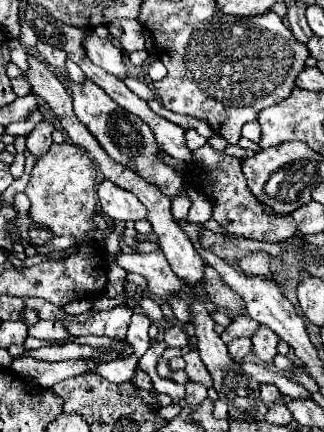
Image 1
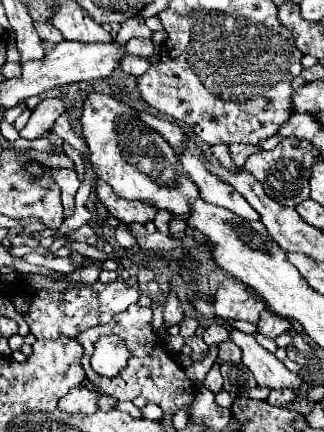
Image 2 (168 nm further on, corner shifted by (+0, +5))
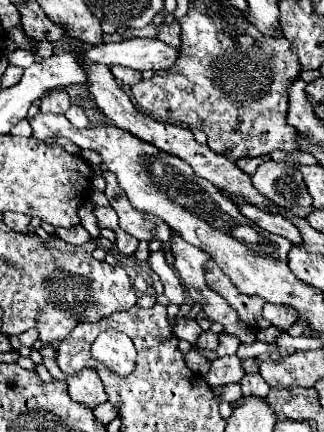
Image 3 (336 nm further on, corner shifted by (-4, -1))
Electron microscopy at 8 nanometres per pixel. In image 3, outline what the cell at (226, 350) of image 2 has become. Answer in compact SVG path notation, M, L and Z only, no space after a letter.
M228 355L212 361L212 367L206 375L206 383L210 387L216 387L216 385L238 383L242 377L244 377L244 369L240 365L240 359L236 355Z

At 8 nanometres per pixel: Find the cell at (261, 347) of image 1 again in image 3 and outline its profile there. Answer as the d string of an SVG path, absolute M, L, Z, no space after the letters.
M264 303L264 319L268 319L274 327L286 331L298 319L298 311L288 307L288 305Z

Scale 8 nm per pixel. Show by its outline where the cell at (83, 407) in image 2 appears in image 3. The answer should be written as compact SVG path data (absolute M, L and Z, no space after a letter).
M46 359L44 365L48 367L48 371L56 377L56 379L62 379L66 381L68 385L68 395L78 401L78 403L84 403L86 407L96 407L100 403L106 403L106 391L104 391L104 385L98 377L98 371L94 367L86 367L74 375L64 375L54 359Z

